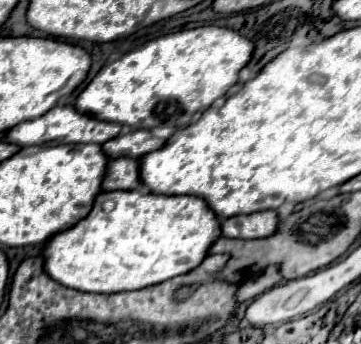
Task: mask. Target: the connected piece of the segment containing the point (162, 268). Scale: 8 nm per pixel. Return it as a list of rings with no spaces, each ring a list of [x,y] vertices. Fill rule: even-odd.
[[[140,190],[124,192],[100,192],[94,200],[92,212],[70,226],[68,230],[54,234],[42,250],[42,260],[46,274],[56,282],[76,288],[82,292],[124,292],[124,290],[142,290],[154,284],[162,284],[174,276],[188,274],[198,268],[208,256],[208,248],[220,236],[220,222],[216,214],[194,196],[160,196],[144,194]]]

